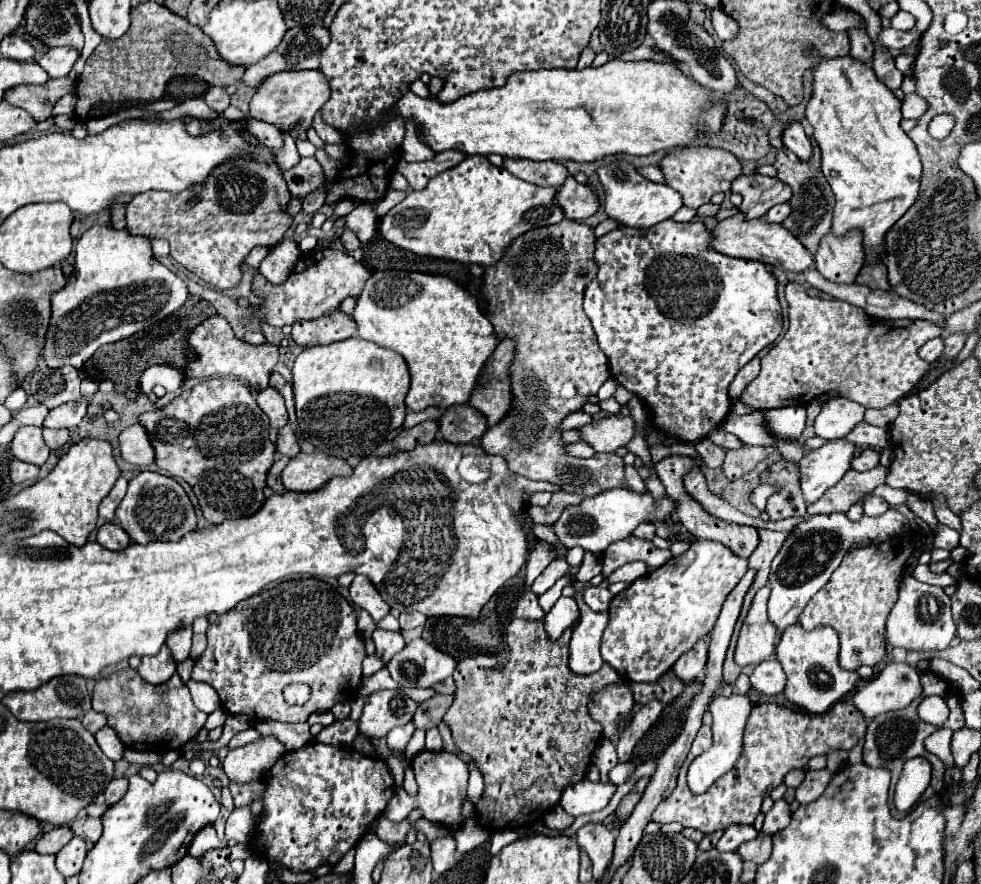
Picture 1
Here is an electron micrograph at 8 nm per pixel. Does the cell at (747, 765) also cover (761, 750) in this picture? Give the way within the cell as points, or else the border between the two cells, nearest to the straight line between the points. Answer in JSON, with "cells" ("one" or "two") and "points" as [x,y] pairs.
{"cells":"one","points":[[754,758]]}

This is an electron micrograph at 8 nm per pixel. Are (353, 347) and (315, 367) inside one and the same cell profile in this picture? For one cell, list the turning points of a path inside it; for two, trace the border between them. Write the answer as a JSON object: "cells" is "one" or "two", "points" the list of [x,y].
{"cells":"one","points":[[317,373]]}

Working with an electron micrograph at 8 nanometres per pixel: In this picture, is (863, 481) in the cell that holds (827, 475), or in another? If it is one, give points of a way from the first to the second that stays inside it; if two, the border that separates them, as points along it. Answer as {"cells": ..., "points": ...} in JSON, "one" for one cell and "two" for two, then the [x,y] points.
{"cells":"two","points":[[822,494],[825,494],[826,490],[829,490],[832,486],[837,486],[838,482],[841,482],[842,478],[846,475],[846,472],[852,469]]}

